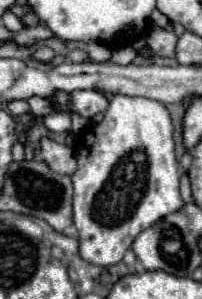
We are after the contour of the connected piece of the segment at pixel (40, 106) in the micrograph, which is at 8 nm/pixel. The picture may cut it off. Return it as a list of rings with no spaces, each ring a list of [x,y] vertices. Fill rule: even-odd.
[[[32,97],[32,99],[26,99],[26,101],[28,101],[28,105],[30,105],[30,109],[32,109],[32,113],[34,113],[36,117],[44,117],[44,115],[54,113],[50,101],[44,101],[42,97]]]

